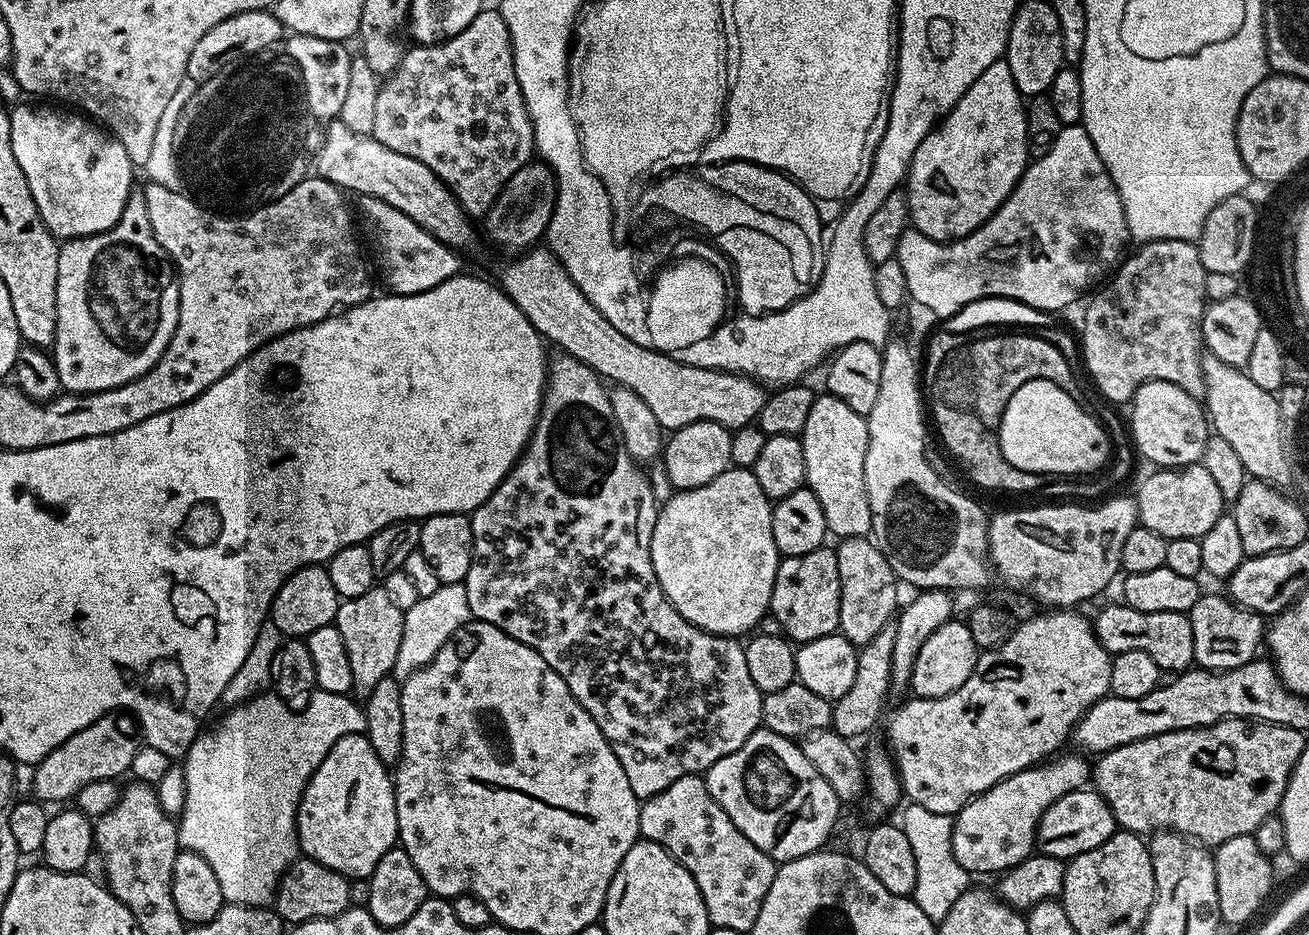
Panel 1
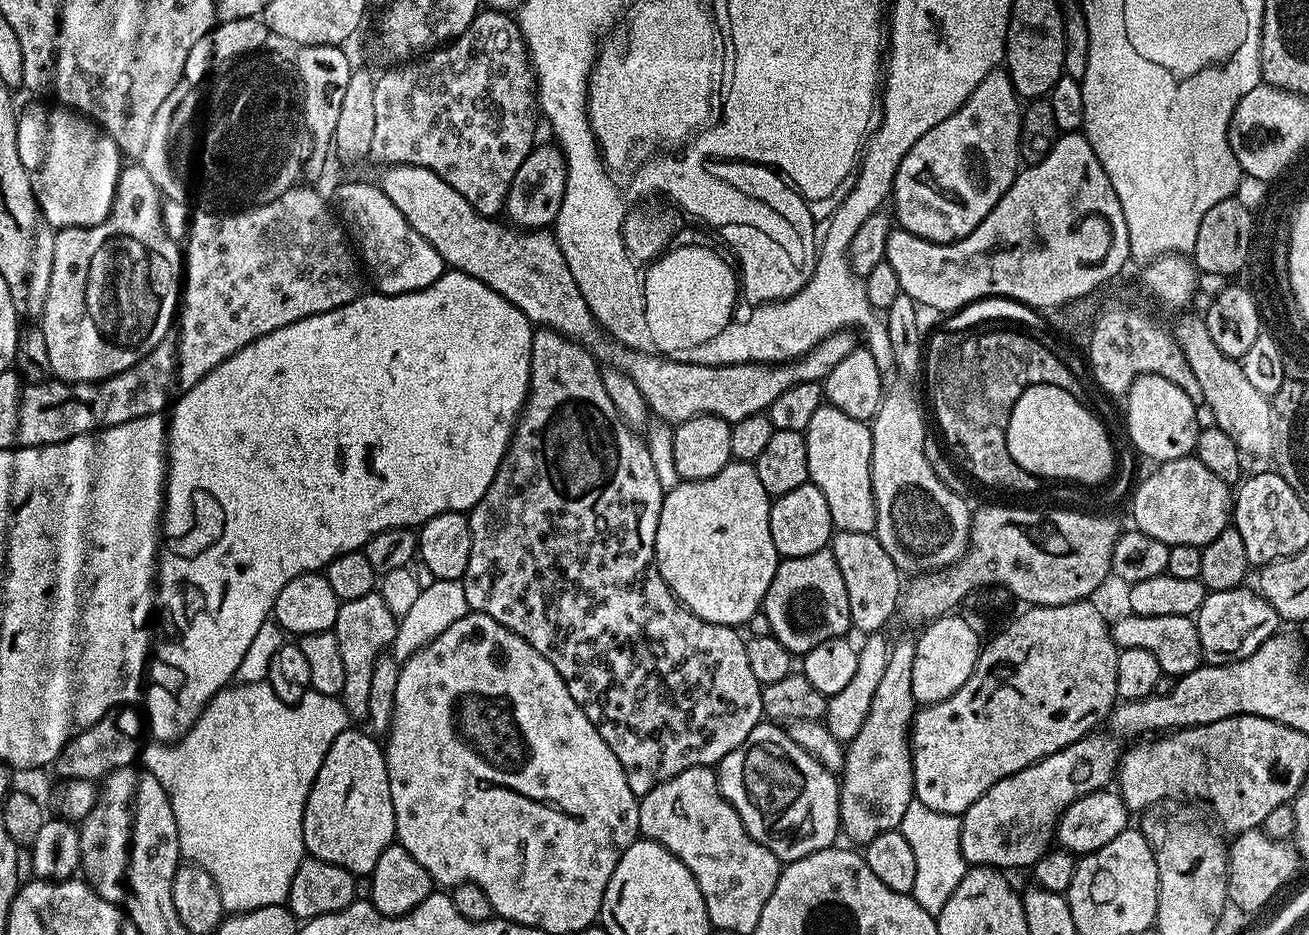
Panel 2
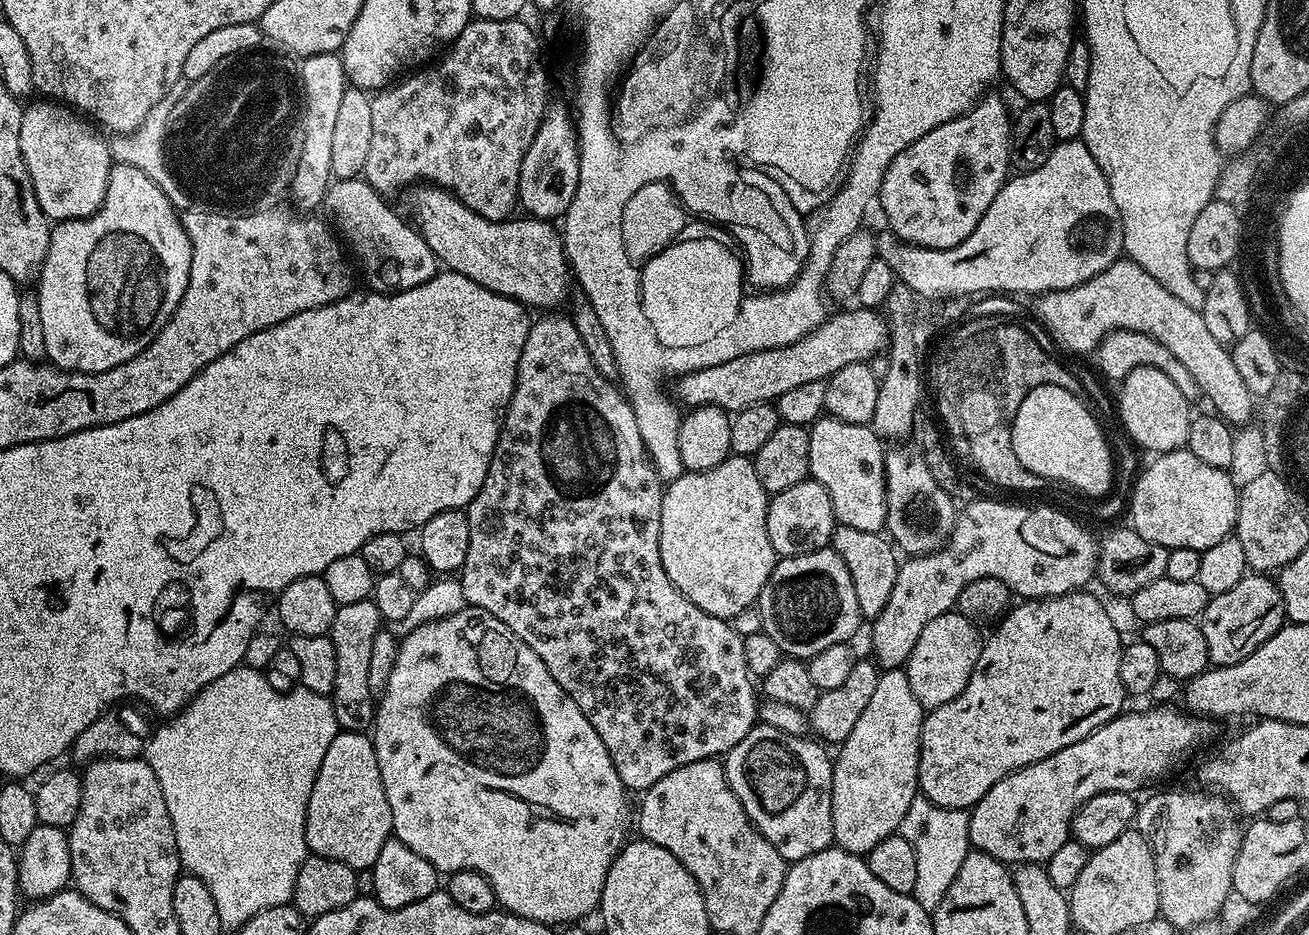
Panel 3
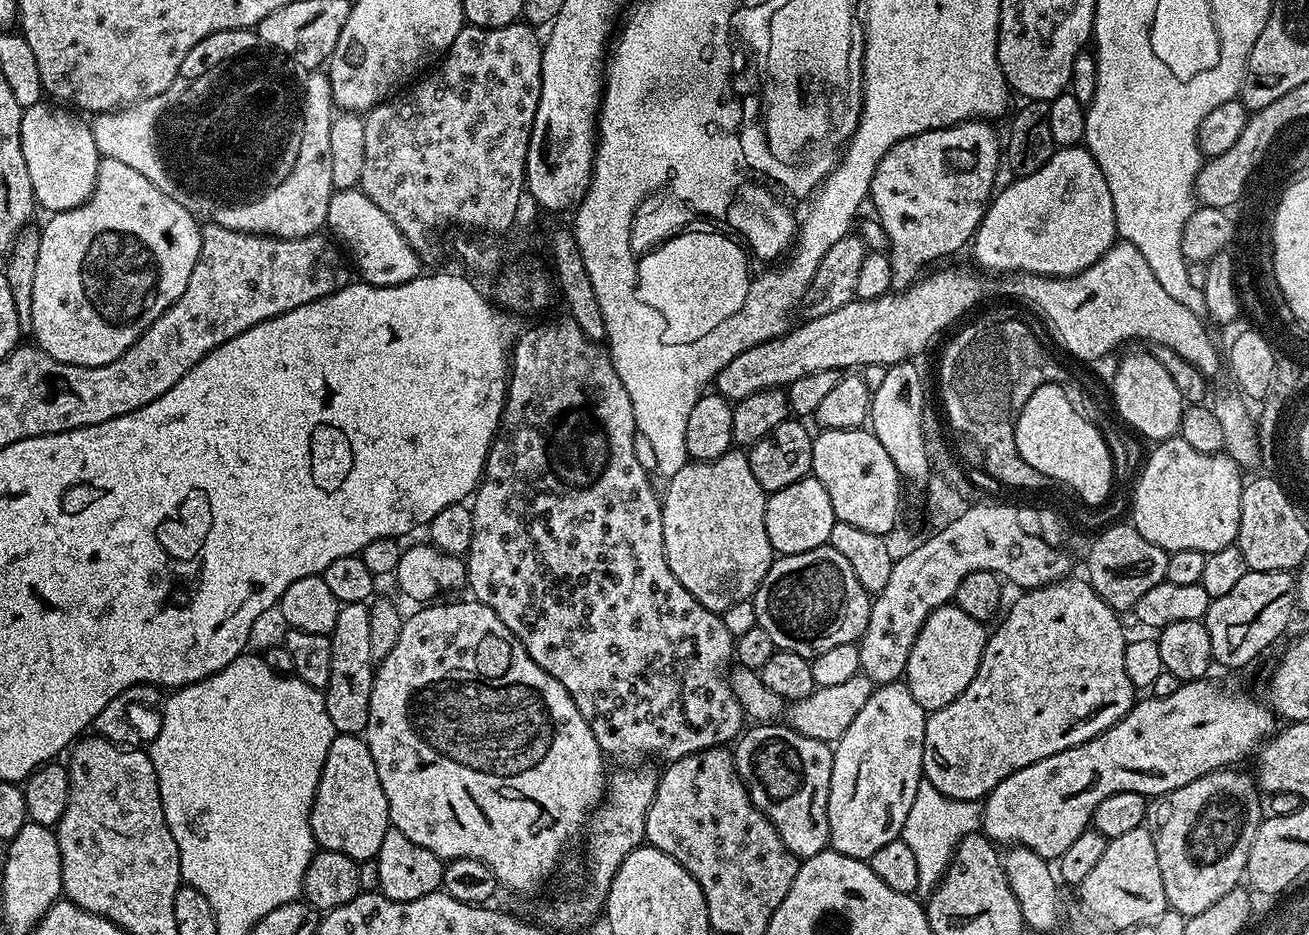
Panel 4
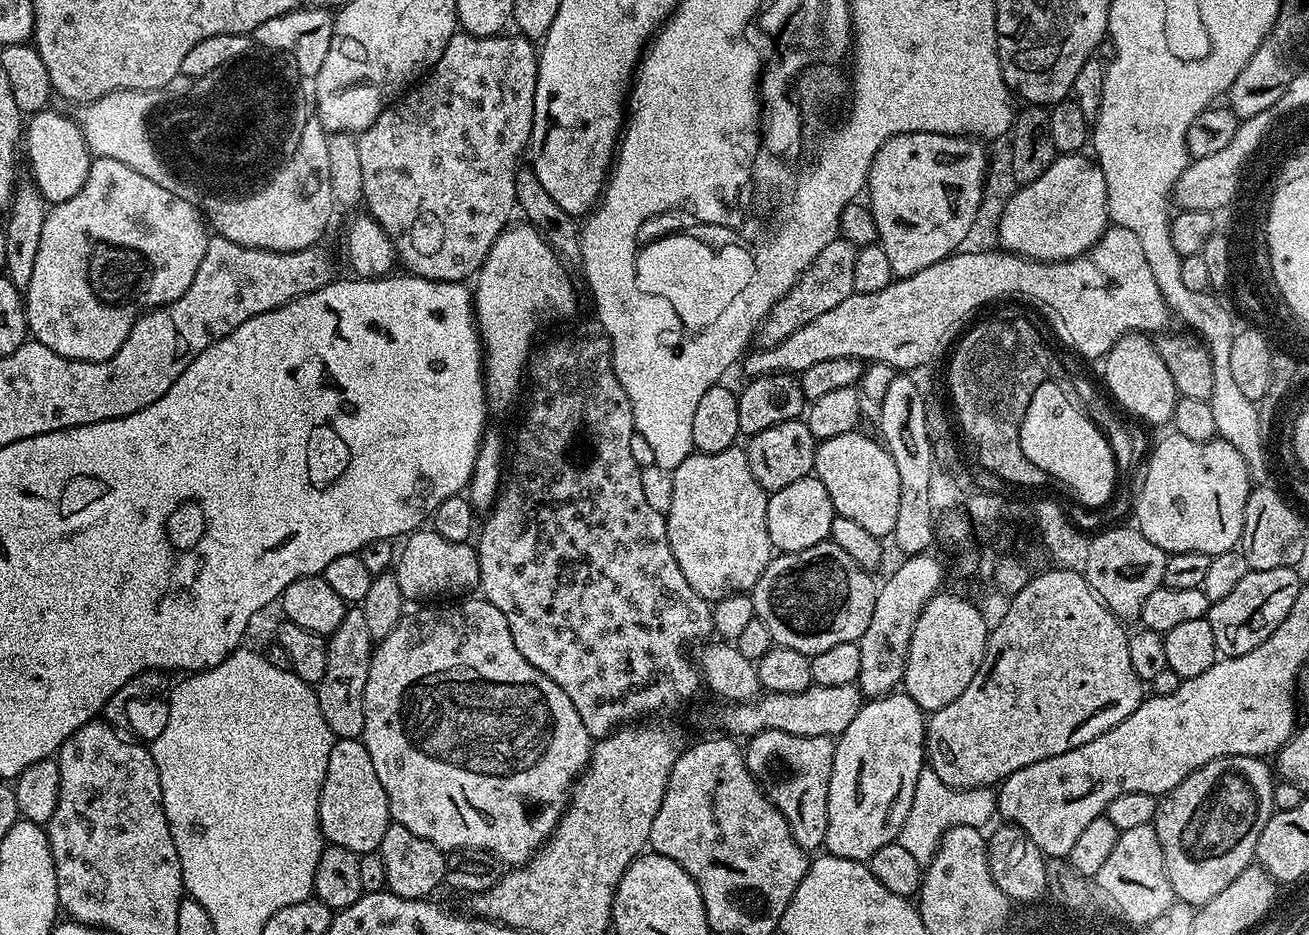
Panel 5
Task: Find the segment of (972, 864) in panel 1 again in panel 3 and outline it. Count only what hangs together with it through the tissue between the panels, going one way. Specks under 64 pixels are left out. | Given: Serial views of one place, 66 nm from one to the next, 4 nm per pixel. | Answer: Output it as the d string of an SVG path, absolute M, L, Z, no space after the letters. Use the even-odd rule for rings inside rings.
M1151 706L1145 712L1125 711L1123 714L1114 717L1110 722L1106 722L1098 730L1094 730L1086 738L1082 738L1078 742L1074 742L1070 746L1066 746L1066 750L1058 750L1058 754L1050 754L1050 758L1042 758L1042 762L1034 762L1025 768L1019 768L1017 772L1011 772L1006 778L1002 778L1002 782L994 782L994 786L990 786L990 790L986 790L986 794L977 804L972 805L970 809L970 834L968 835L969 845L977 852L985 852L990 854L996 860L1002 861L1009 866L1019 866L1022 864L1044 864L1050 857L1058 851L1058 846L1062 846L1072 836L1072 820L1076 816L1076 812L1086 802L1090 802L1090 798L1094 798L1103 792L1130 792L1135 793L1136 788L1140 788L1143 784L1148 784L1151 780L1160 780L1167 772L1172 772L1203 740L1208 740L1212 736L1211 719L1203 716L1197 716L1187 710L1174 708L1175 706Z

